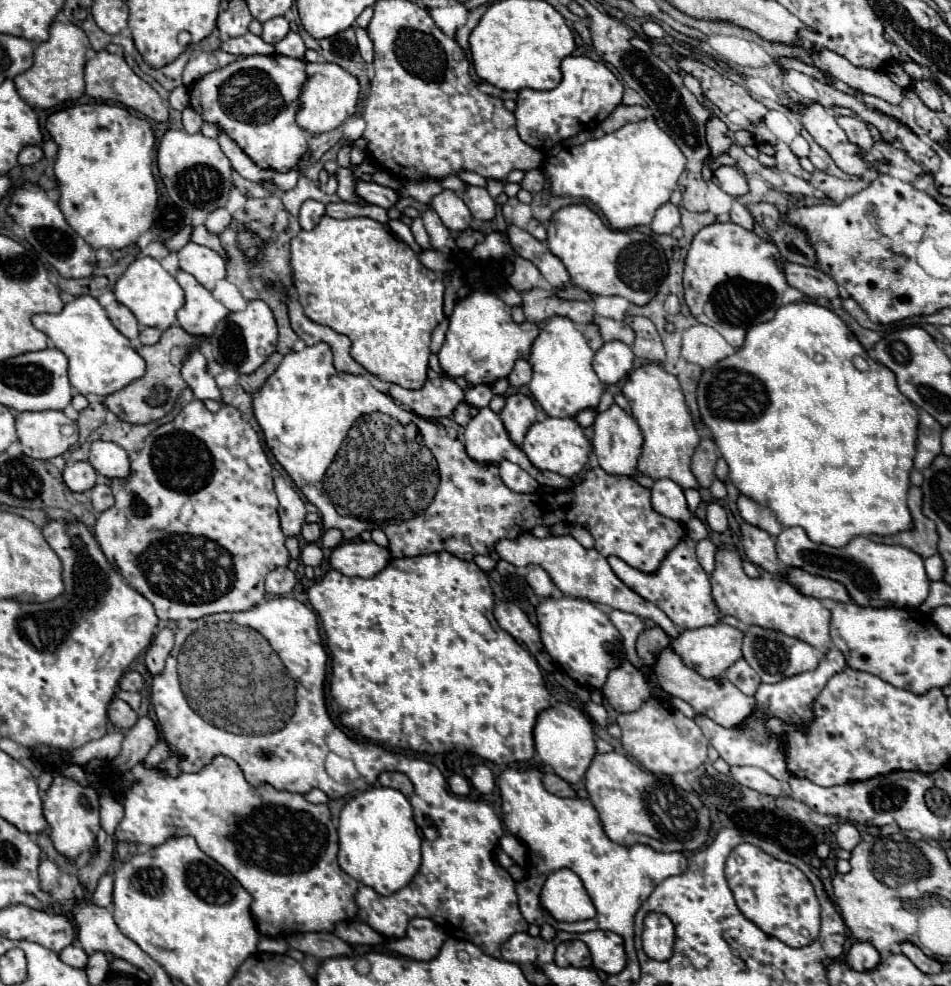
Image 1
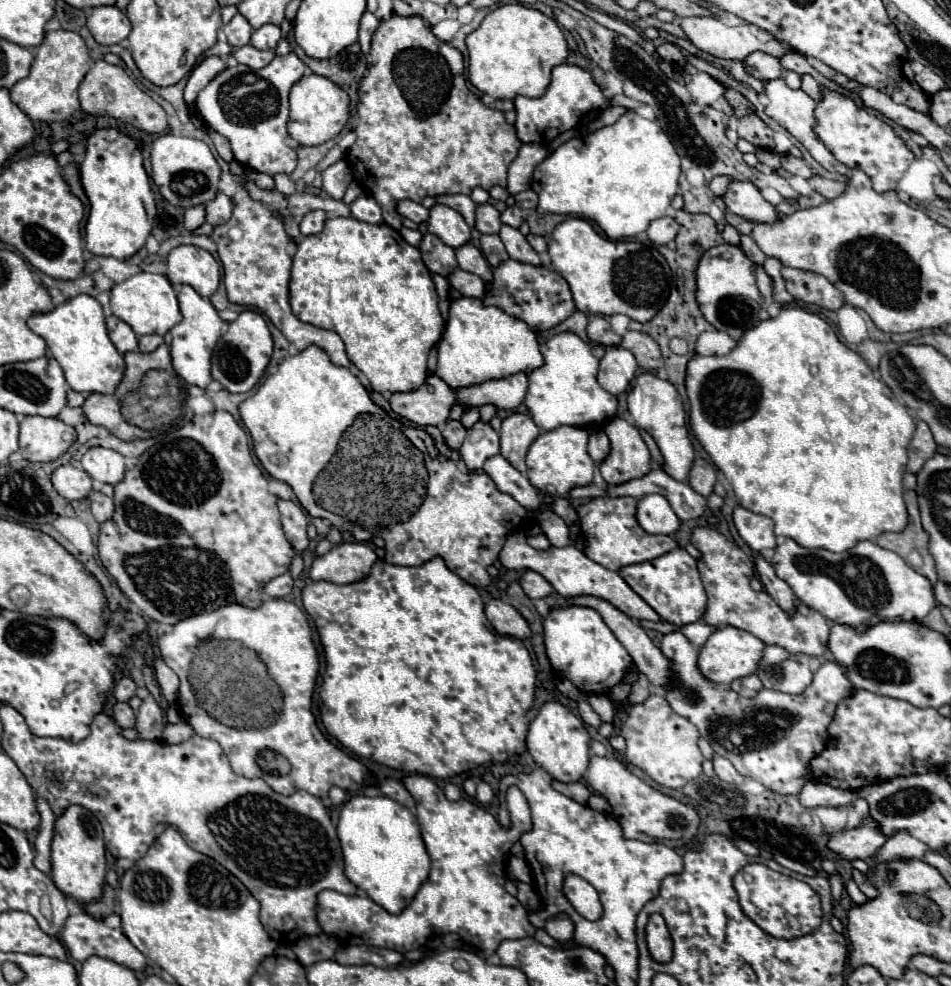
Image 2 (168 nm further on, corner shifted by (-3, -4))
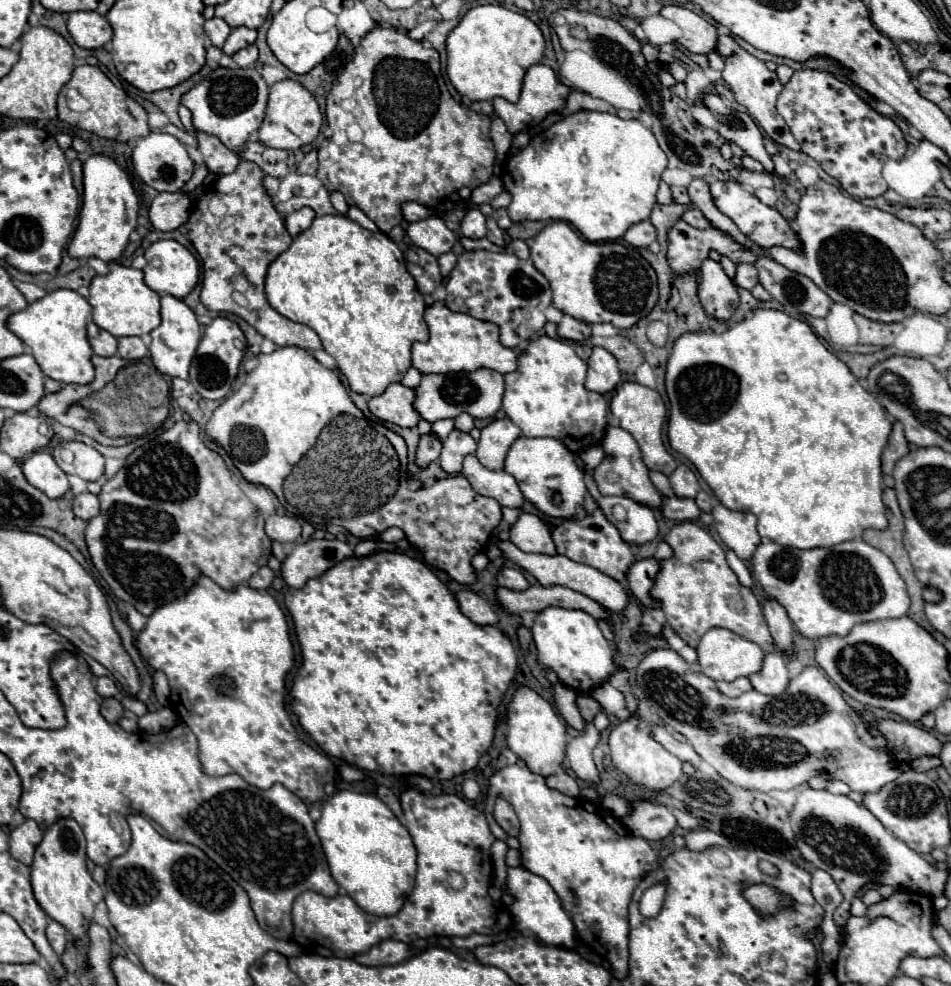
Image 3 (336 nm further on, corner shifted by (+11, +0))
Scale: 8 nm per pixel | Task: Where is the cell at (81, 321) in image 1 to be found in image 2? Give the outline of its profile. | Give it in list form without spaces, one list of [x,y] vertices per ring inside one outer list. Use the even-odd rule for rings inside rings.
[[[86,294],[70,298],[48,314],[30,316],[28,328],[46,340],[52,356],[60,362],[66,382],[70,384],[72,390],[86,394],[90,392],[110,394],[122,382],[126,362],[108,336],[106,317],[96,298]]]

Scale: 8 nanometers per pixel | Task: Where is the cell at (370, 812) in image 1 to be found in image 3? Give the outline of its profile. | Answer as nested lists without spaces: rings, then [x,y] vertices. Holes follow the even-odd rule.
[[[342,790],[334,794],[322,806],[322,816],[316,822],[316,834],[322,842],[322,850],[328,858],[330,874],[342,886],[348,896],[368,914],[374,916],[392,916],[396,914],[404,900],[410,896],[416,876],[416,848],[408,830],[396,820],[396,816],[388,810],[388,806],[372,794],[356,794],[352,790]]]

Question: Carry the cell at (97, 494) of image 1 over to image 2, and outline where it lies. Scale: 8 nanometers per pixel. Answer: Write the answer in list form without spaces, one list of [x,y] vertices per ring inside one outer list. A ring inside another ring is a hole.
[[[92,492],[88,498],[90,498],[90,510],[98,522],[104,522],[114,514],[114,502],[106,494]]]

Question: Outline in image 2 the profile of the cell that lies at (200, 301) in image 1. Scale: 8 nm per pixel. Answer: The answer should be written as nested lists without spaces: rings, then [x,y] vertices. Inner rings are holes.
[[[182,284],[176,288],[178,292],[178,302],[180,302],[180,312],[182,312],[182,322],[176,324],[172,332],[172,342],[170,342],[170,354],[172,354],[172,364],[178,376],[182,376],[188,384],[206,388],[212,382],[210,376],[210,358],[214,352],[214,346],[222,334],[224,320],[218,316],[216,308],[212,302],[204,296],[200,296],[192,286]]]

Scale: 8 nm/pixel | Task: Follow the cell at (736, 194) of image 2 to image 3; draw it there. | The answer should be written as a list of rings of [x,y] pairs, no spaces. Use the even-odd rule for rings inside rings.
[[[714,182],[710,184],[710,194],[712,194],[716,208],[728,218],[732,218],[732,222],[742,230],[742,234],[748,236],[758,248],[784,246],[794,252],[802,252],[802,244],[794,232],[794,224],[788,222],[776,208],[762,204],[754,194],[746,192],[738,182]]]

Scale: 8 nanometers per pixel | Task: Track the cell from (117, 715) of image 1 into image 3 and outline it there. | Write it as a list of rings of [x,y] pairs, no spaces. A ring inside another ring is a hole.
[[[104,698],[102,702],[102,716],[108,720],[108,722],[118,722],[124,714],[124,708],[122,704],[116,700],[116,698]]]

